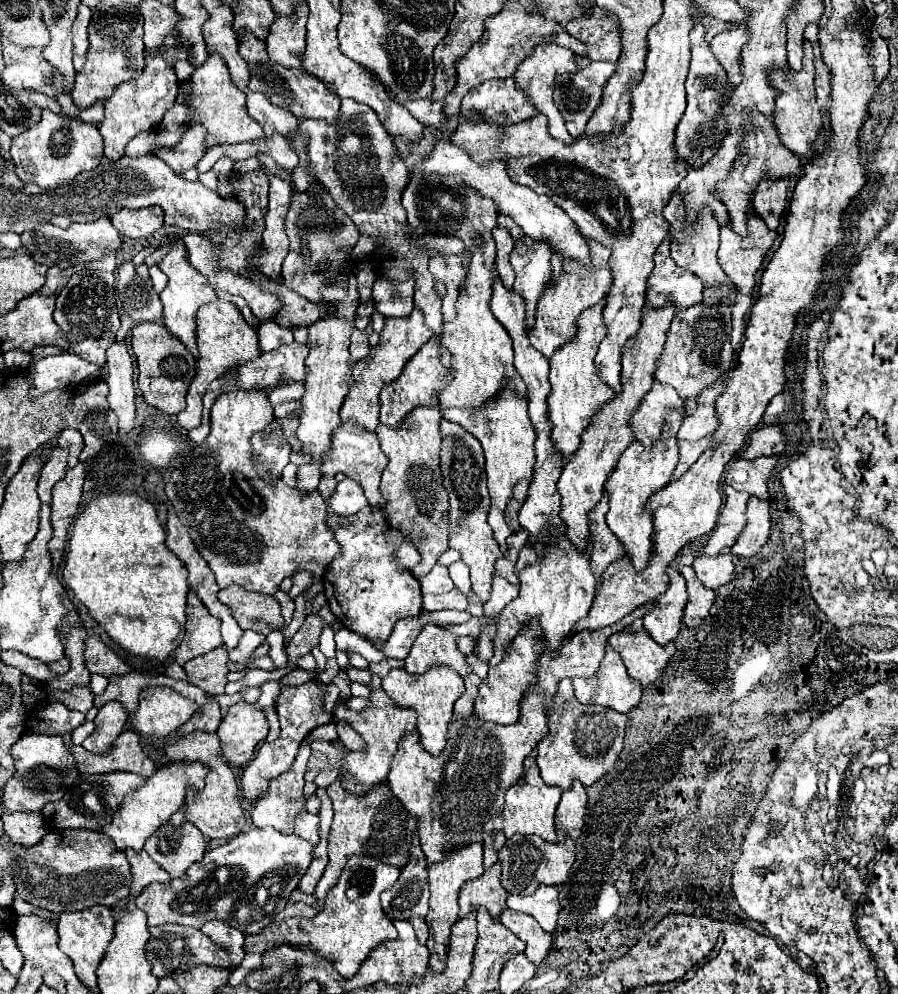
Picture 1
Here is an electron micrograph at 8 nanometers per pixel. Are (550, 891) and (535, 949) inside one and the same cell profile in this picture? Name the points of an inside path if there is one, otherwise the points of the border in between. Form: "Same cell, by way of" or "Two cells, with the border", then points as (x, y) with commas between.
Two cells, with the border (507, 907), (516, 912), (529, 914), (546, 932), (552, 933)

